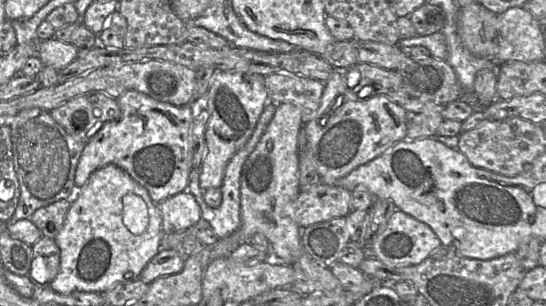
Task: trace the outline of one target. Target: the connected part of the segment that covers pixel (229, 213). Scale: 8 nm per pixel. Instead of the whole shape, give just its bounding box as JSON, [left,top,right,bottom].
[187,101,277,239]

